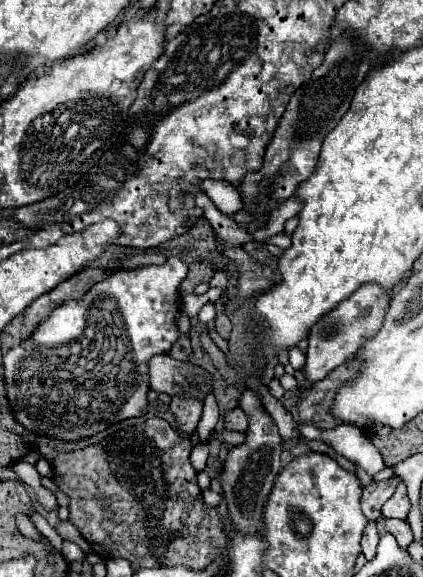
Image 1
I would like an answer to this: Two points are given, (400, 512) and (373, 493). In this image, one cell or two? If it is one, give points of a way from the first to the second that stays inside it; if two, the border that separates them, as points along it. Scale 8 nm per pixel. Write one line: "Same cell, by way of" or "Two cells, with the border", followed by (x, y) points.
Two cells, with the border (381, 515), (382, 506), (386, 503), (386, 500), (390, 499), (397, 485), (402, 482)

